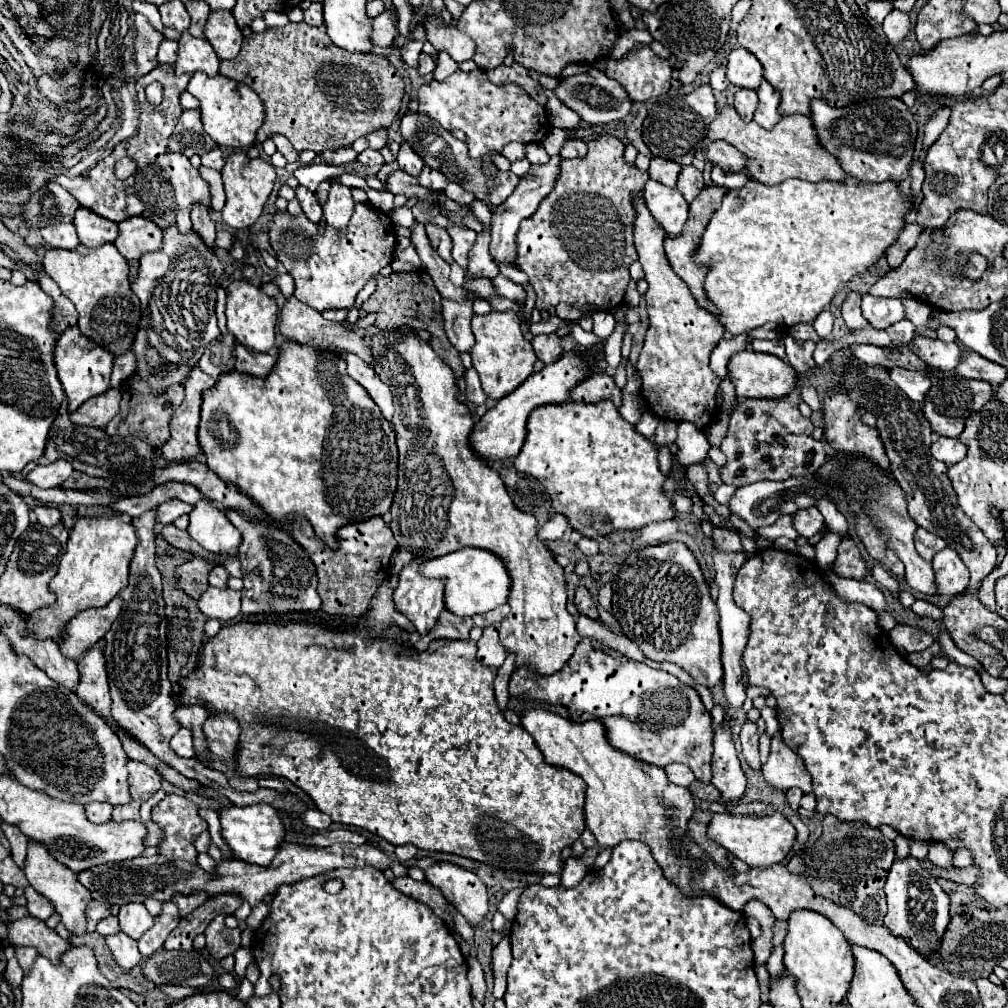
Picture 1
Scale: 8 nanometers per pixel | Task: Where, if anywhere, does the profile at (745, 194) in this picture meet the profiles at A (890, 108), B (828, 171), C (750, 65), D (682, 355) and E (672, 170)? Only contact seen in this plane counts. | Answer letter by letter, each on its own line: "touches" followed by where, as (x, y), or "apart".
A: touches (872, 181)
B: touches (797, 177)
C: apart
D: touches (720, 324)
E: apart

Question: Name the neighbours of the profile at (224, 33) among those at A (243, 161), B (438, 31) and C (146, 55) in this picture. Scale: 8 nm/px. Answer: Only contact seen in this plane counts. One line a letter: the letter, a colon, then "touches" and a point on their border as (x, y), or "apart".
A: apart
B: apart
C: apart

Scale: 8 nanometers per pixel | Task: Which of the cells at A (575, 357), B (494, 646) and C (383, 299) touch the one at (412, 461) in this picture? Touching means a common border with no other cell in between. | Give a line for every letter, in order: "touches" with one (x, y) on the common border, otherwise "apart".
A: touches (473, 446)
B: touches (500, 640)
C: touches (442, 359)

